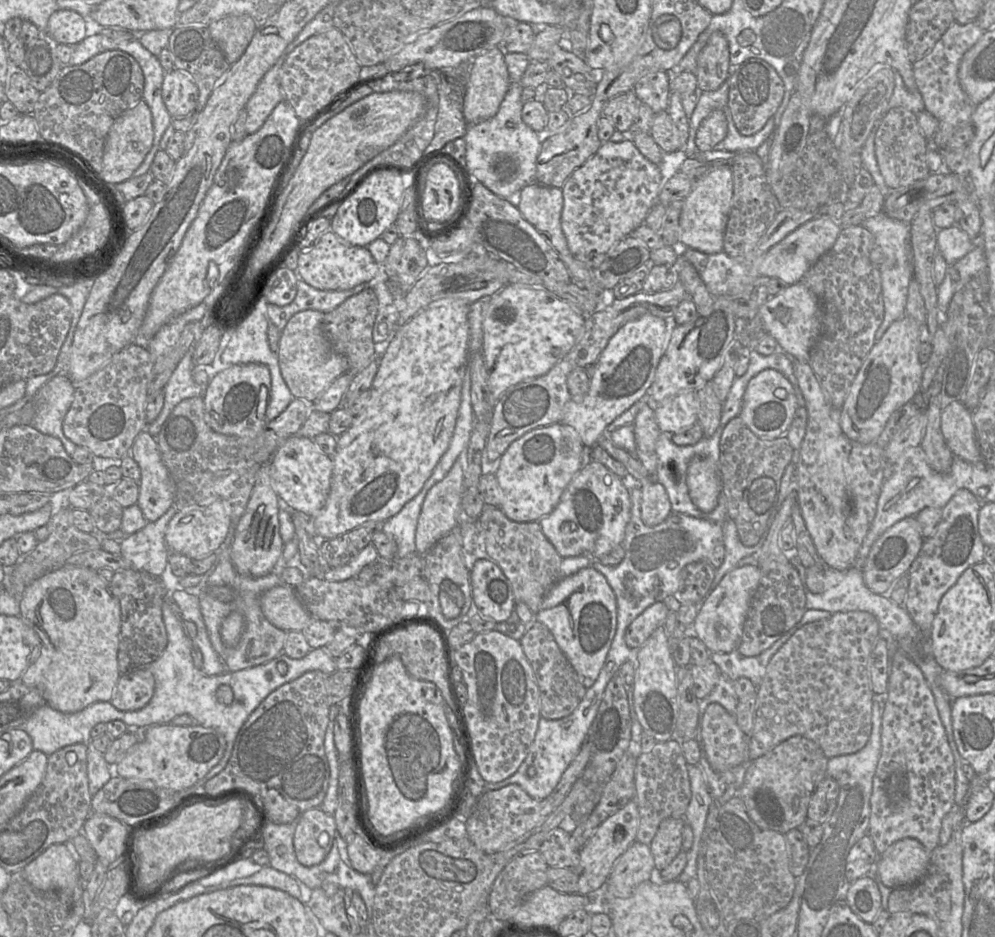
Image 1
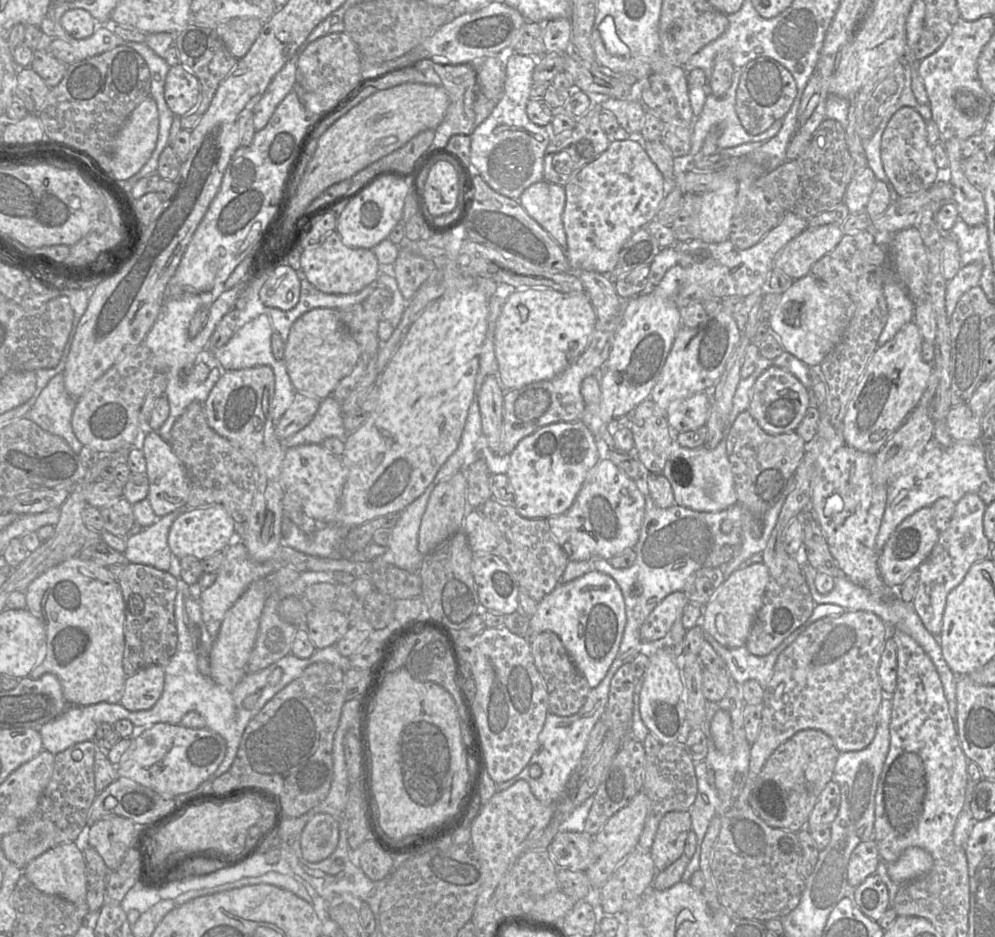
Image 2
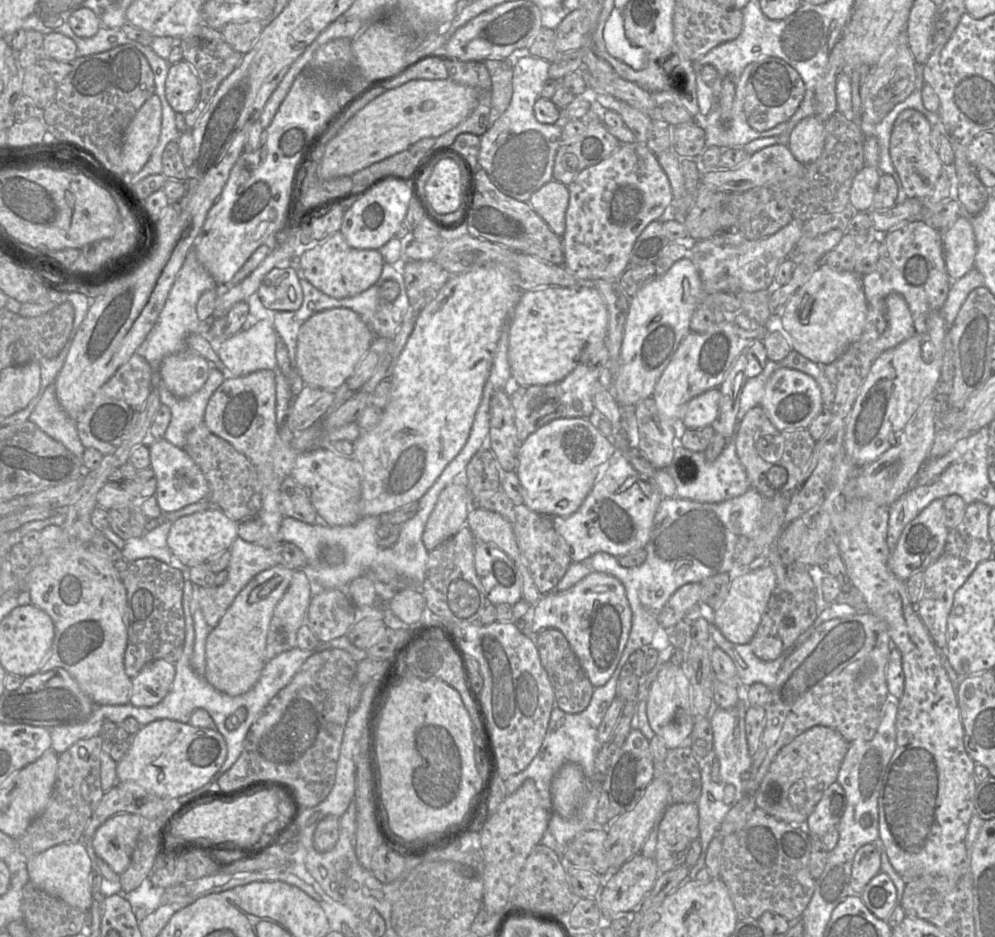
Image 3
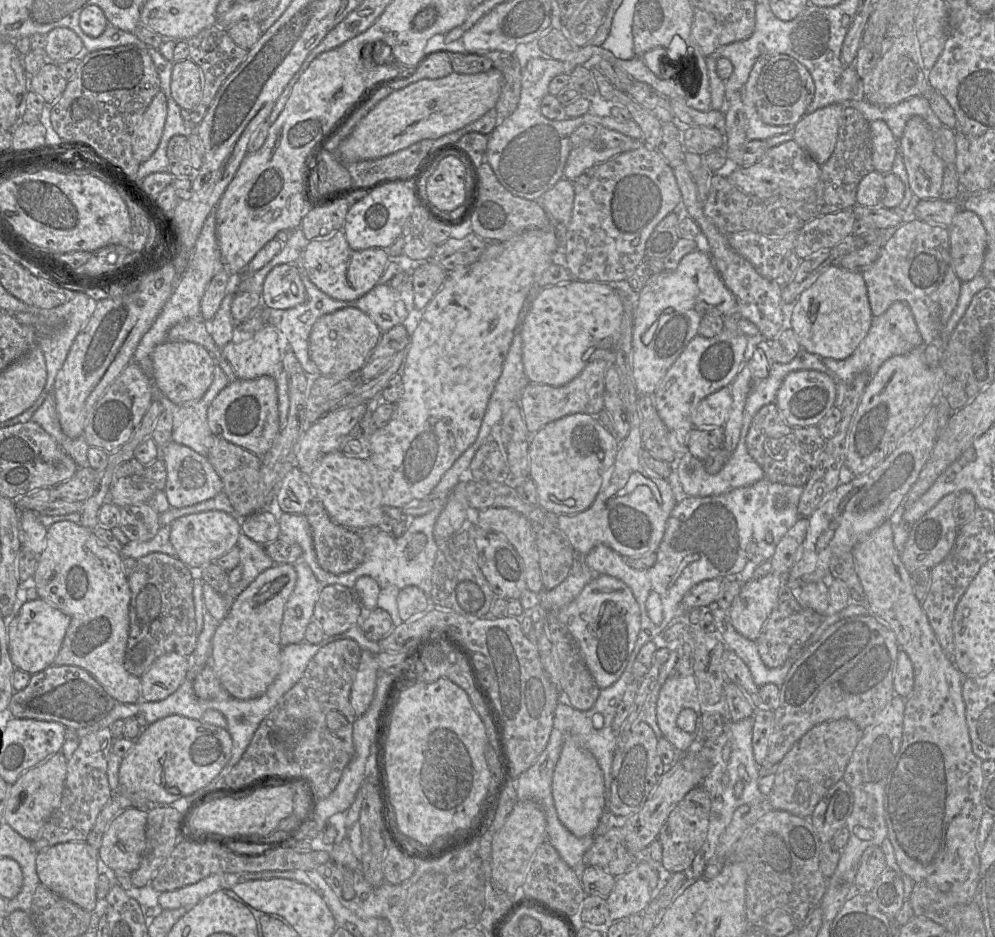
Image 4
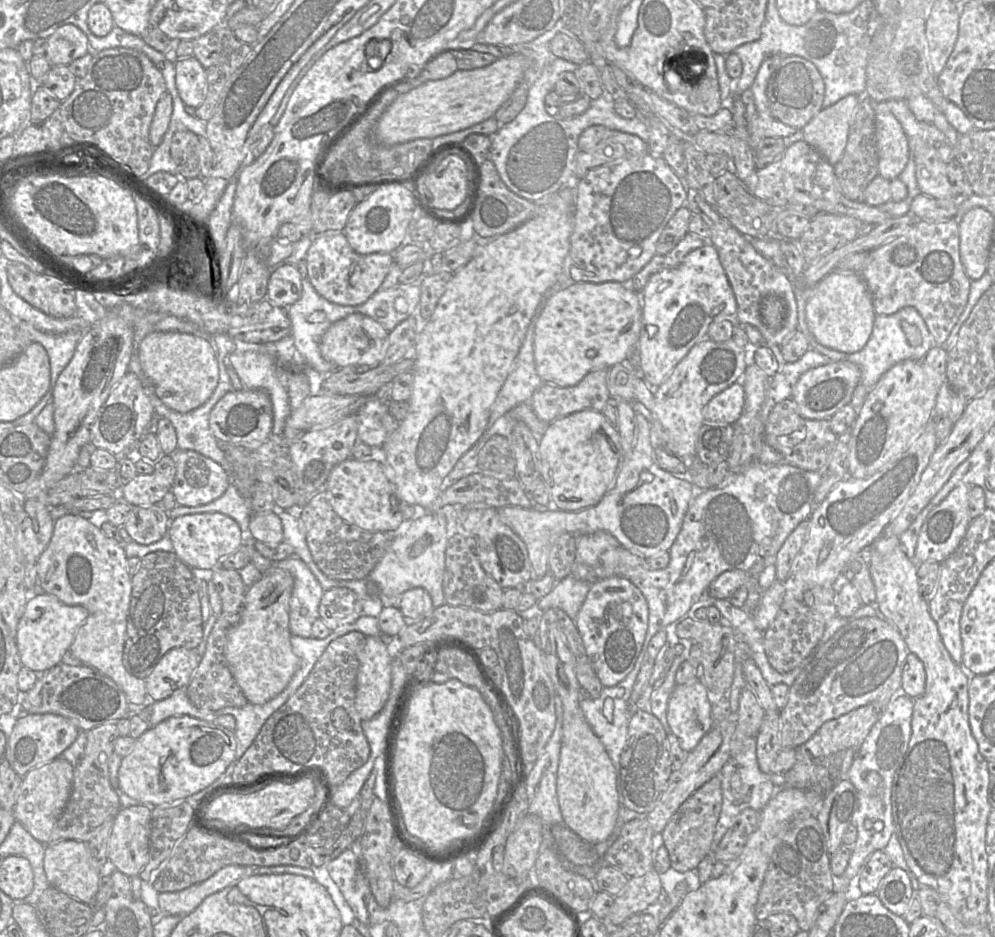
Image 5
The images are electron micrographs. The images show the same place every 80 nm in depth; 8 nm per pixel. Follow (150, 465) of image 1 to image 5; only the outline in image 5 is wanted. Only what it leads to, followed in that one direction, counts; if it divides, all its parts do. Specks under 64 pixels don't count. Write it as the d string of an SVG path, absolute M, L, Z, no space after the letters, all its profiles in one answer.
M177 448L170 457L176 466L171 492L178 505L208 504L230 485L229 474L219 463L194 450Z

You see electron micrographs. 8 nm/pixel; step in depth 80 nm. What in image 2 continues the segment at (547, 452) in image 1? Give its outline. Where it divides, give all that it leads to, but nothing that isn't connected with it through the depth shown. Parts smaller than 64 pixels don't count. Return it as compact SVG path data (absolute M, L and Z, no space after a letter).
M557 422L539 428L518 442L509 454L506 476L511 483L517 513L527 519L548 519L565 513L574 503L589 470L601 459L598 440L581 422Z

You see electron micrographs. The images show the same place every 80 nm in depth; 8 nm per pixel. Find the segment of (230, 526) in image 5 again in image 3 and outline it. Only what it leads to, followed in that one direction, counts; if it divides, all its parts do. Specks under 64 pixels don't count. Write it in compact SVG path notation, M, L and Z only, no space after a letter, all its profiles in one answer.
M219 508L195 512L172 523L168 533L168 547L175 557L188 567L205 563L212 557L228 550L237 537L238 524Z

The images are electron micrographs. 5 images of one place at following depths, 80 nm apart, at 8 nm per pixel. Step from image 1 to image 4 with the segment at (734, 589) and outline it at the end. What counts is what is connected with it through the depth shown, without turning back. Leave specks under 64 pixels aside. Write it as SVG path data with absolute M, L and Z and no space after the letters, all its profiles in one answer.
M774 571L745 582L728 609L730 622L742 636L756 640L783 590L783 578Z

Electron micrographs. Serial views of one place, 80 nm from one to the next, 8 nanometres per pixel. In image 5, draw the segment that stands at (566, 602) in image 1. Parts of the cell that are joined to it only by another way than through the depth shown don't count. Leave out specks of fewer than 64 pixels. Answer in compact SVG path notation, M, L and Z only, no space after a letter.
M612 576L592 584L574 621L603 687L617 685L634 668L644 644L648 619L644 595L627 578Z

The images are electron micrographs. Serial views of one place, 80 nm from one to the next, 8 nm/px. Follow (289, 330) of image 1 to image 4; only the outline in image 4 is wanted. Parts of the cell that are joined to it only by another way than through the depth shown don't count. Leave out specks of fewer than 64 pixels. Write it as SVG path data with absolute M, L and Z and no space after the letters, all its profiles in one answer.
M342 308L315 322L309 335L309 357L320 375L352 375L365 364L382 333L375 322L361 310Z

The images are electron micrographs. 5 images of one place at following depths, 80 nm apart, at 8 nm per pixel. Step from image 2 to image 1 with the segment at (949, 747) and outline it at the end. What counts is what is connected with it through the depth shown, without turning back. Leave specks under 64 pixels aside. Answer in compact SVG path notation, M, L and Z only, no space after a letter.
M903 651L892 656L881 743L870 797L869 836L878 854L903 838L916 839L931 851L940 845L943 818L955 805L956 760L932 689L920 667Z

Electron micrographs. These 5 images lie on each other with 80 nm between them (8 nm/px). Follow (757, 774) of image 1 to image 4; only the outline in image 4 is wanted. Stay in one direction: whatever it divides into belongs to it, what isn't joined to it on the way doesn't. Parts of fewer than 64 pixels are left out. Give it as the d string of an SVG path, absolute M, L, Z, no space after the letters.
M848 718L823 722L810 729L777 764L773 788L765 795L770 809L809 818L827 791L843 778L863 734L864 730Z

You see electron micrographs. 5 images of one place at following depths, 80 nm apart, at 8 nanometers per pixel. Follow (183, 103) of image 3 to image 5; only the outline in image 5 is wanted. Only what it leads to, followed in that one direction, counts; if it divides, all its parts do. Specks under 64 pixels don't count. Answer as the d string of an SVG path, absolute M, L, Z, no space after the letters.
M195 56L178 58L175 63L175 83L186 106L198 108L204 101L207 74Z

